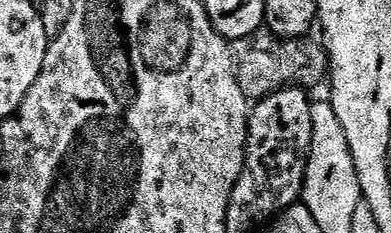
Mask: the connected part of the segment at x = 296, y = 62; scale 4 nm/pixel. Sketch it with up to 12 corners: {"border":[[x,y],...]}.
{"border":[[313,39],[237,41],[238,81],[257,102],[310,90],[331,71]]}

